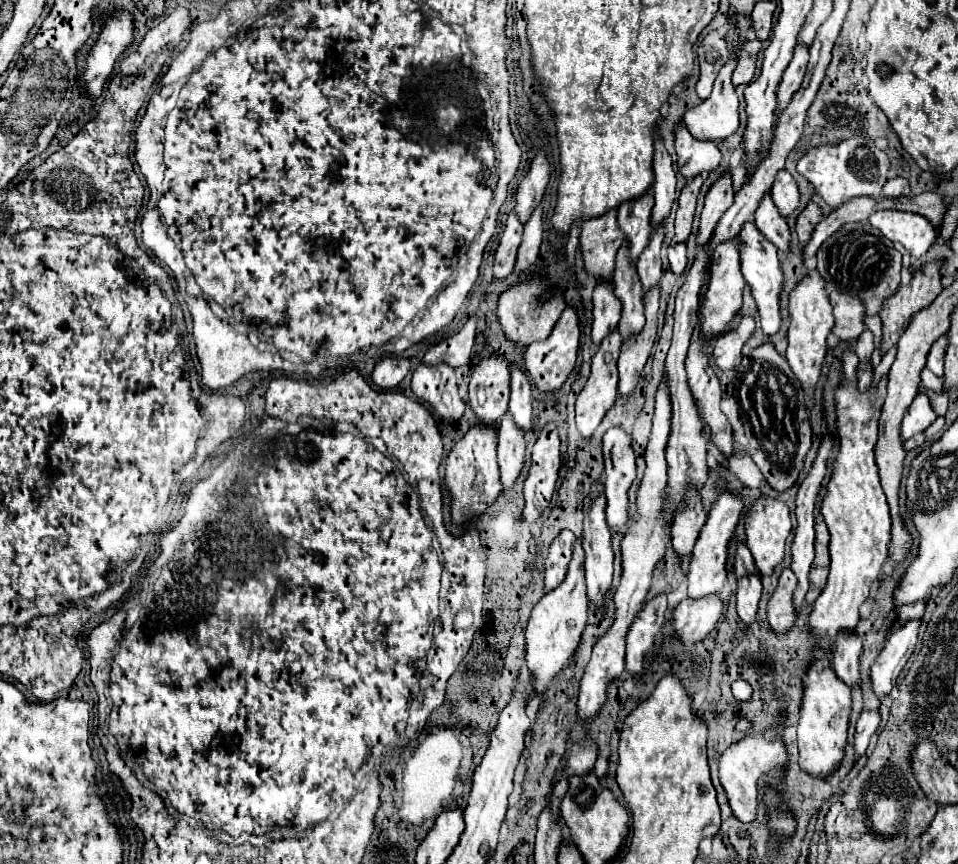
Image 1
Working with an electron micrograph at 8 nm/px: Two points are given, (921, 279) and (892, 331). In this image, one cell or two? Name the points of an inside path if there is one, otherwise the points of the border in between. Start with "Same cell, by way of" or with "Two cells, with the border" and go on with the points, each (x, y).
Same cell, by way of (915, 287), (907, 305), (891, 325)

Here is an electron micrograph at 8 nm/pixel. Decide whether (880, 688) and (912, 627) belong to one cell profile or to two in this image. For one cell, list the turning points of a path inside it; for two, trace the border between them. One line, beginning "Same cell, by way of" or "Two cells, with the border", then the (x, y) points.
Same cell, by way of (896, 658)

